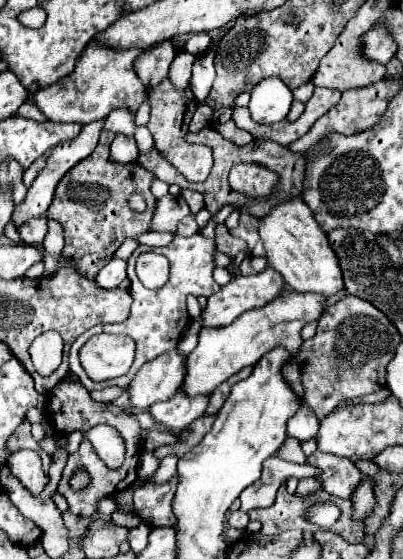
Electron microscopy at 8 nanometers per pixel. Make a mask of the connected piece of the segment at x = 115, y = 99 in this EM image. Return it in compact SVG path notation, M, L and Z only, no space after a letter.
M90 42L84 48L84 54L76 60L72 74L60 78L60 82L54 82L52 86L38 88L30 98L38 110L54 122L84 124L84 120L106 118L114 108L120 106L128 106L132 112L136 112L148 94L148 88L140 82L132 68L132 62L140 52L142 50L108 50Z

